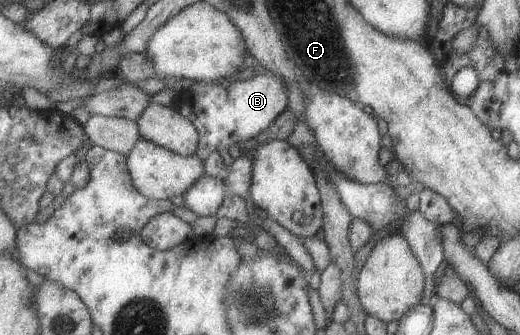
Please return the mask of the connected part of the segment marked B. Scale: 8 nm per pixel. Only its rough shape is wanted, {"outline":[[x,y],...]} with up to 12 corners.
{"outline":[[267,70],[244,82],[195,81],[181,114],[197,155],[242,146],[290,106]]}

